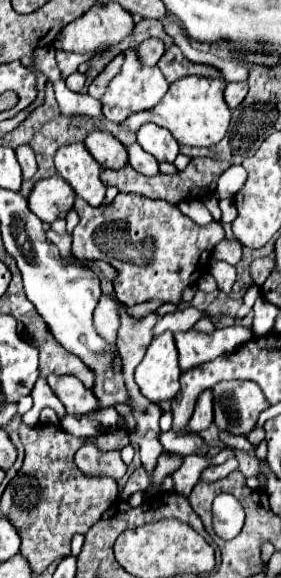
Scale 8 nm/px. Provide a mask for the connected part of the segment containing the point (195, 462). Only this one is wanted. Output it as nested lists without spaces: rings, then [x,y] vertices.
[[[210,447],[206,456],[186,456],[181,467],[173,473],[175,492],[187,497],[198,483],[200,473],[210,465],[209,460],[219,452],[219,447]]]

